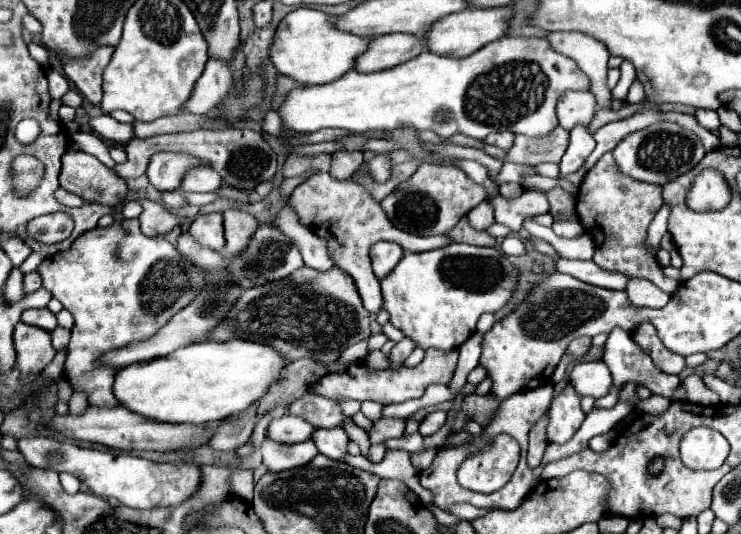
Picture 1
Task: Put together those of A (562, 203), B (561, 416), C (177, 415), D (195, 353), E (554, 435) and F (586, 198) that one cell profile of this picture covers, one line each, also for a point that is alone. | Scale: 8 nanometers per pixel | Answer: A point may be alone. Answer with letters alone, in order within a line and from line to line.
A
B E
C D
F

